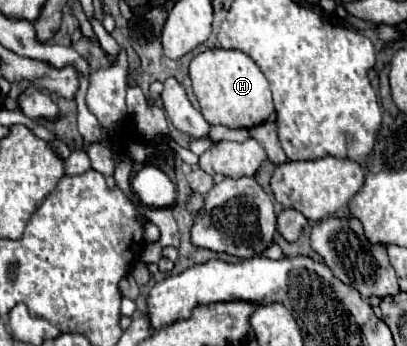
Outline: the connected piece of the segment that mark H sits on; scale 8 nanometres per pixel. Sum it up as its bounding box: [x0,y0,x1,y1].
[189,48,273,128]

